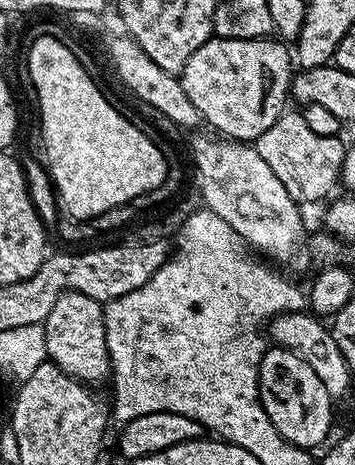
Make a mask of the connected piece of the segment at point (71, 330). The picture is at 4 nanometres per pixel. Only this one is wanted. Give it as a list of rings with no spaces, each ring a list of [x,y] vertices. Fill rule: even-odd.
[[[69,291],[53,305],[53,313],[49,313],[43,322],[45,329],[45,345],[47,357],[62,369],[69,377],[78,379],[80,383],[96,385],[111,374],[111,358],[105,341],[104,304],[93,297],[85,297],[76,291]]]

